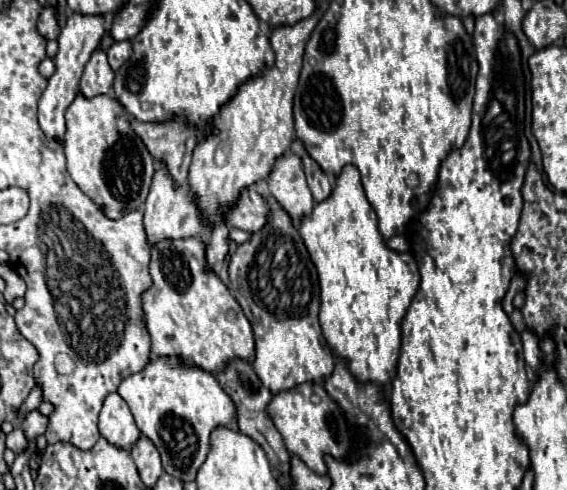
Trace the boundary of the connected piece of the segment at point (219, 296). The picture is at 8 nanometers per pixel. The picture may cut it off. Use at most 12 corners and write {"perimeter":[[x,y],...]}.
{"perimeter":[[201,239],[151,245],[151,355],[253,359],[251,323]]}

